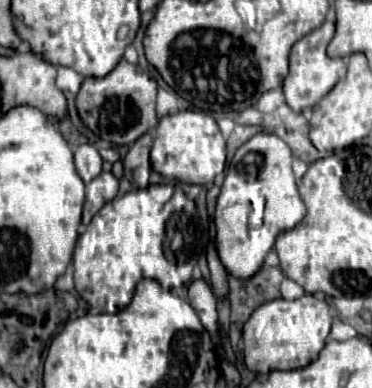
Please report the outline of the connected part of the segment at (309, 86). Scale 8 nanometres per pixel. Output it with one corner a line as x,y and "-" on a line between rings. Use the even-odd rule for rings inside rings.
326,20
320,28
312,30
310,34
306,34
304,38
300,38
292,46
292,52
290,52
290,72
288,72
282,88
284,88
286,102
296,112
300,112
300,110
304,110
308,106
314,106
322,96
326,96
332,90
332,86
340,78
346,76
346,60
342,60
342,58
330,58
326,54
326,46
332,40
334,32
336,32
334,22

